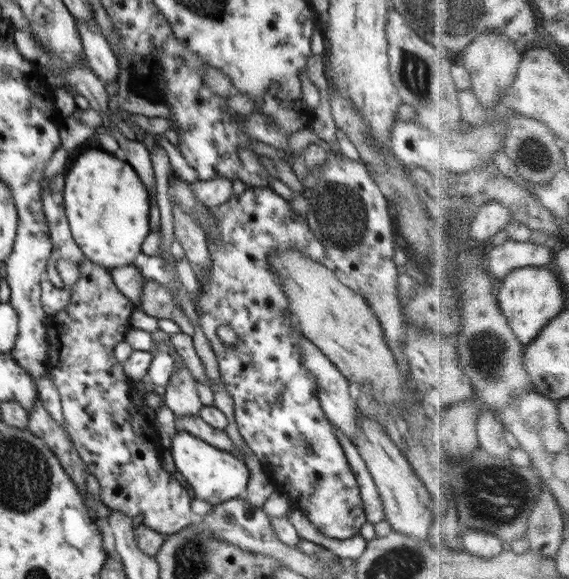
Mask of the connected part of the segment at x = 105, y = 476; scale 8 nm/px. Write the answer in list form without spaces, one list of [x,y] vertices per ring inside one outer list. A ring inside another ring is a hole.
[[[64,172],[55,175],[47,181],[41,192],[43,210],[53,243],[46,275],[56,288],[63,290],[64,281],[57,271],[56,264],[60,259],[64,259],[78,266],[80,277],[70,289],[70,303],[62,311],[48,314],[45,319],[49,346],[46,370],[52,375],[52,383],[56,385],[62,400],[66,431],[73,440],[74,447],[79,451],[80,457],[85,461],[87,471],[98,479],[100,499],[104,505],[129,516],[143,515],[141,523],[158,533],[170,535],[187,527],[195,518],[190,509],[192,492],[187,490],[175,475],[162,469],[160,463],[162,451],[158,450],[160,445],[152,440],[156,435],[158,436],[153,419],[149,412],[140,412],[130,399],[131,381],[124,373],[123,364],[116,360],[114,348],[125,340],[131,329],[129,321],[136,307],[117,289],[111,271],[88,259],[75,242],[64,207],[65,177]]]

